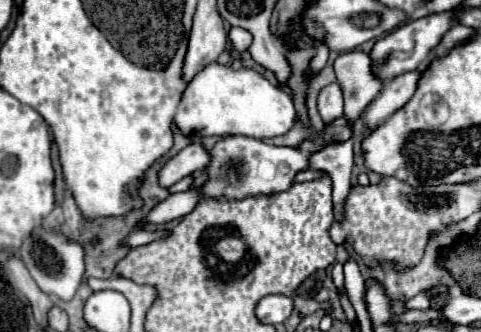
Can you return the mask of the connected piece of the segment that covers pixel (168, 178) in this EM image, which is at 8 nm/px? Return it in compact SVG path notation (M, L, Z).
M191 143L183 151L179 151L171 161L167 161L167 165L159 173L159 183L163 187L171 187L173 183L191 175L193 171L205 169L209 161L211 161L209 151L201 143Z

